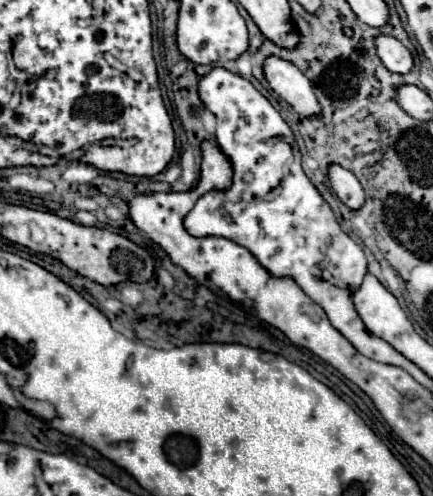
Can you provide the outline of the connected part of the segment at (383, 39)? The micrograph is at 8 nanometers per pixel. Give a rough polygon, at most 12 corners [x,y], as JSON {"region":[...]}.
{"region":[[378,34],[382,64],[396,74],[412,70],[412,54],[394,36]]}

